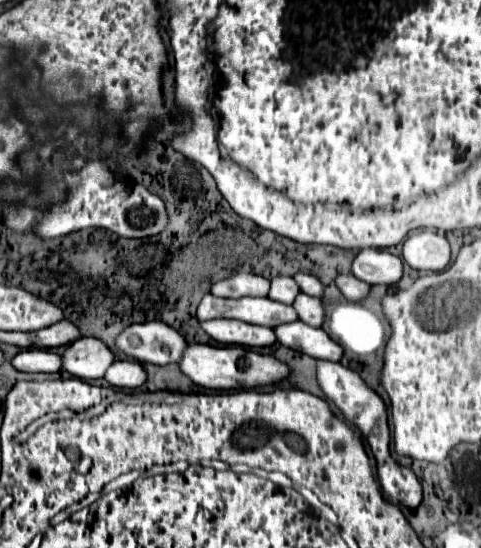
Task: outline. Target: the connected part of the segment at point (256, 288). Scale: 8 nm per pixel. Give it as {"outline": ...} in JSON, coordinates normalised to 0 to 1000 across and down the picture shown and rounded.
{"outline":[[[493,496],[484,507],[459,511],[443,518],[439,536],[459,544],[501,544],[501,540],[555,540],[559,536],[559,511],[534,500]]]}

